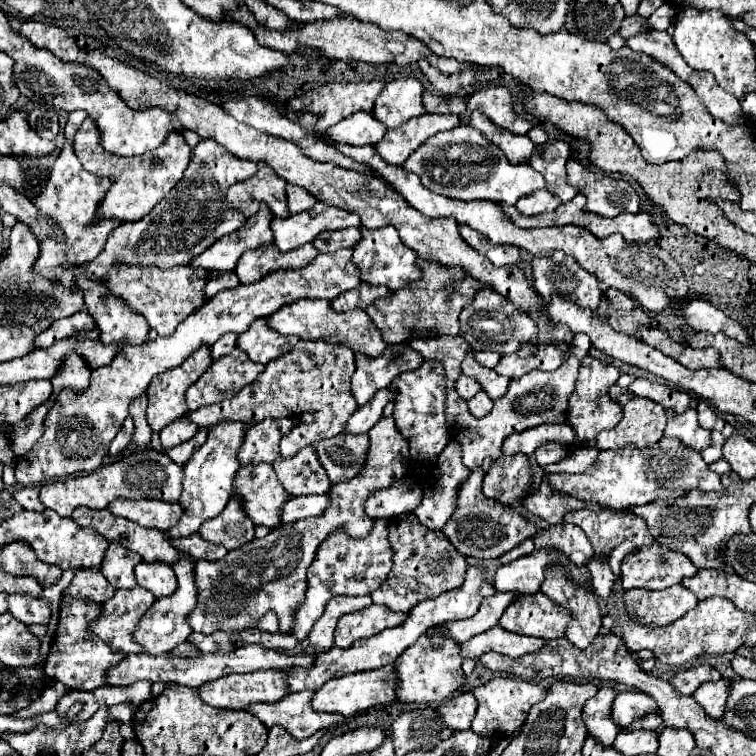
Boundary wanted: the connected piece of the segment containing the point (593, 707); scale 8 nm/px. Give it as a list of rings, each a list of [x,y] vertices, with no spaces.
[[[602,687],[582,710],[582,720],[588,728],[588,734],[602,746],[612,746],[614,736],[620,732],[620,728],[610,720],[610,708],[617,695],[613,688]]]

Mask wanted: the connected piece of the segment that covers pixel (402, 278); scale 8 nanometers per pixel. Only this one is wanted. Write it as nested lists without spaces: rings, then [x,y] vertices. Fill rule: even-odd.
[[[384,226],[384,228],[376,228],[376,230],[360,228],[360,232],[362,232],[362,240],[352,250],[354,250],[354,264],[360,270],[362,282],[386,286],[390,290],[398,290],[398,288],[404,288],[406,284],[418,280],[418,276],[422,272],[416,266],[418,254],[412,248],[402,244],[394,226]]]

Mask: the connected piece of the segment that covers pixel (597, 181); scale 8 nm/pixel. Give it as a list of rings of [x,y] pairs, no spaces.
[[[570,160],[566,168],[568,184],[586,196],[586,212],[594,212],[604,218],[614,218],[622,212],[640,212],[638,194],[626,180],[598,174],[576,160]]]

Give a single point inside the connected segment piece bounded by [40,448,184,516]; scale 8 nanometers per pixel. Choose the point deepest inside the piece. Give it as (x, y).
(150, 474)

